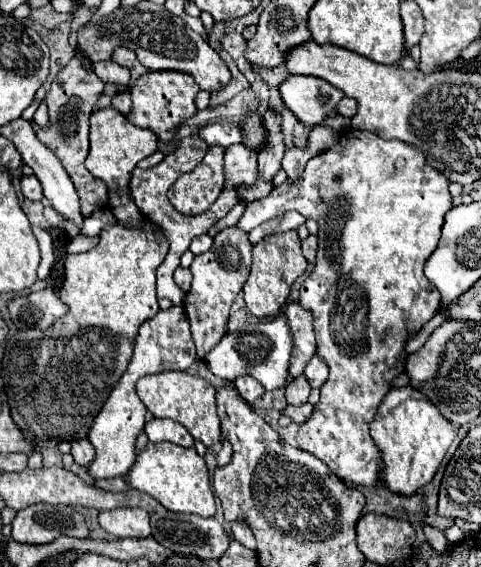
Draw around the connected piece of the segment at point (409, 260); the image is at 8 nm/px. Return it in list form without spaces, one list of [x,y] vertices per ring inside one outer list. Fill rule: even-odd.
[[[347,130],[331,150],[307,162],[305,172],[297,182],[287,180],[267,198],[251,202],[235,228],[249,232],[289,210],[297,210],[319,224],[317,264],[301,286],[299,304],[305,310],[311,310],[317,356],[329,366],[329,378],[321,386],[319,404],[313,408],[311,416],[299,424],[297,446],[323,460],[343,482],[375,488],[383,484],[383,458],[369,434],[369,424],[373,422],[381,400],[391,390],[391,382],[403,372],[407,342],[417,336],[439,310],[439,290],[425,278],[423,266],[437,248],[443,218],[451,210],[449,180],[427,166],[423,154],[415,146],[399,140],[383,140],[371,132]]]

